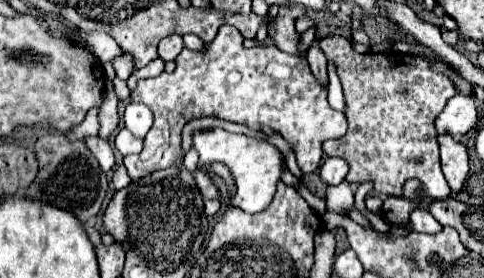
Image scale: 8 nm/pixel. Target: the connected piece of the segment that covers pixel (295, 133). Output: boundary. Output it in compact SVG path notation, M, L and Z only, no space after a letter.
M233 25L219 27L217 37L205 45L201 51L189 51L187 47L177 55L175 71L173 73L161 73L153 79L141 79L137 83L137 89L131 91L131 99L145 103L153 115L155 123L149 129L149 135L145 137L145 147L139 155L127 155L125 167L131 179L141 179L153 171L177 167L183 165L183 147L181 147L181 133L183 127L191 119L199 117L219 117L231 123L247 125L255 131L259 127L267 125L273 131L281 133L291 145L295 145L297 165L303 173L313 173L321 165L323 157L323 143L327 139L337 139L347 133L347 119L341 111L335 111L327 101L327 87L319 85L315 81L315 75L311 73L305 57L295 57L289 53L279 51L277 47L245 47L243 35Z

